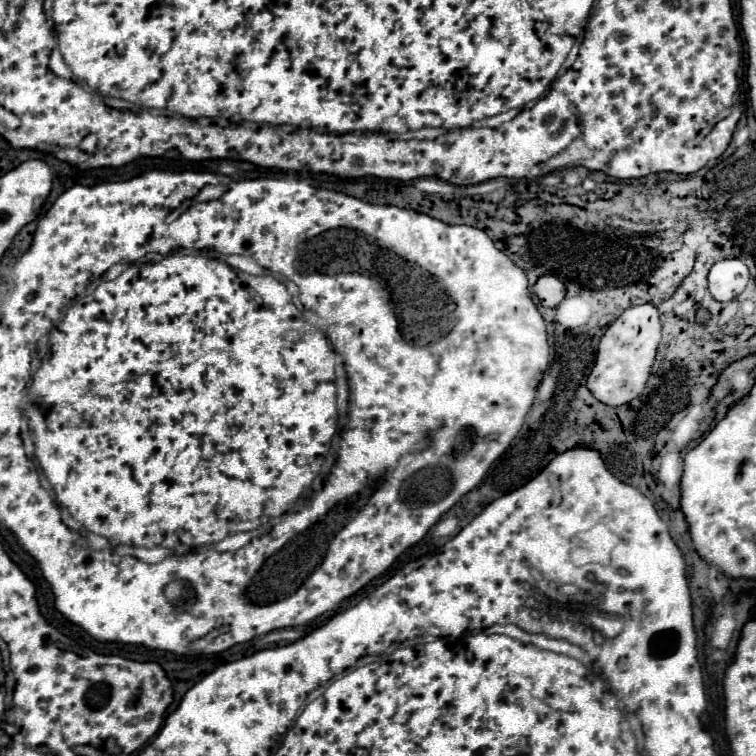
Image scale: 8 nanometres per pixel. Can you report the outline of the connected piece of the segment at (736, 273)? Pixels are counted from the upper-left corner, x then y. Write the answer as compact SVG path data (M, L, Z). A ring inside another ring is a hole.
M720 260L712 266L708 274L710 292L718 302L728 302L736 298L750 278L750 270L740 260Z

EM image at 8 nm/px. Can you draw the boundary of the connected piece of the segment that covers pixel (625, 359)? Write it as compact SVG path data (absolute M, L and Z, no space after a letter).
M652 304L628 308L616 322L606 330L600 340L594 368L588 376L588 390L608 406L622 406L632 402L644 391L650 377L650 366L656 356L660 342L660 318Z

